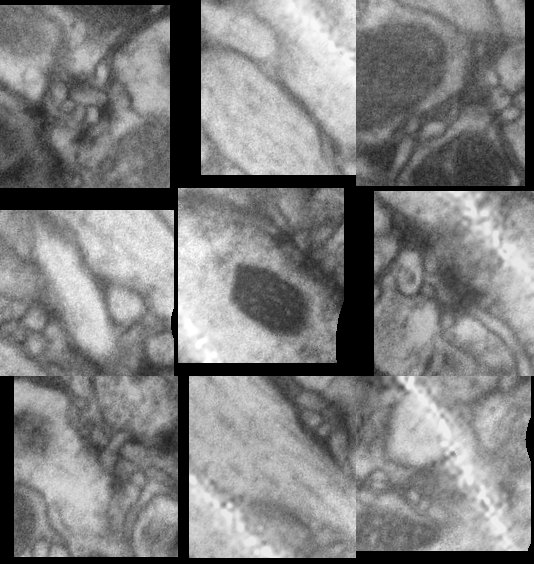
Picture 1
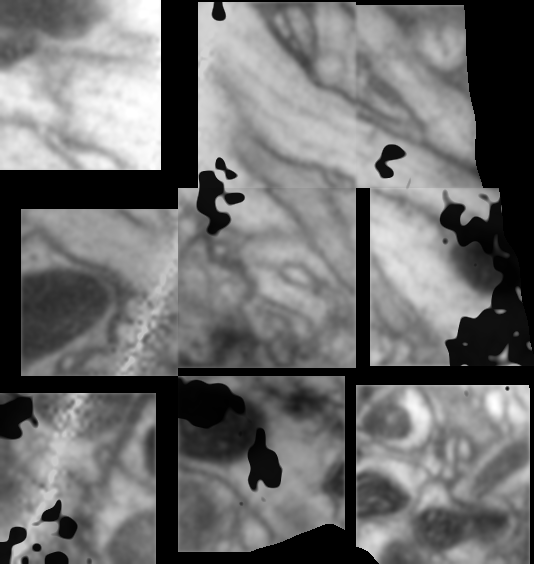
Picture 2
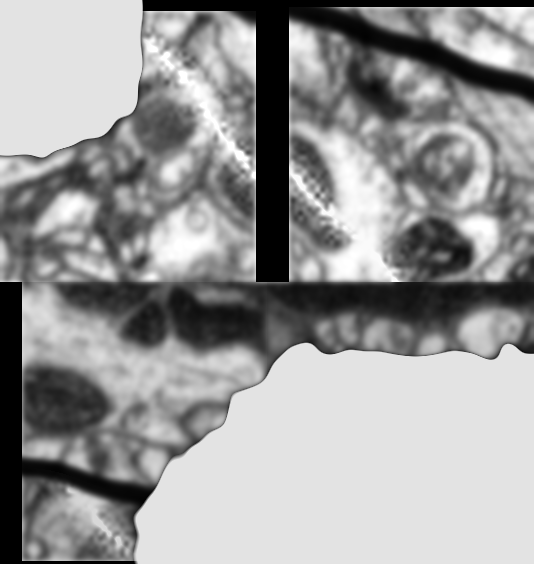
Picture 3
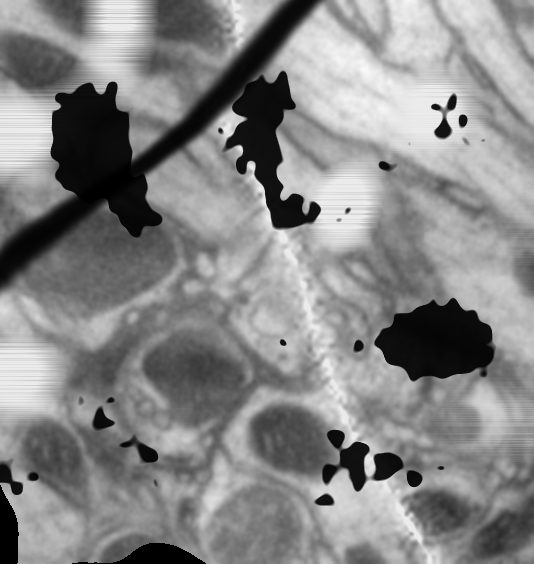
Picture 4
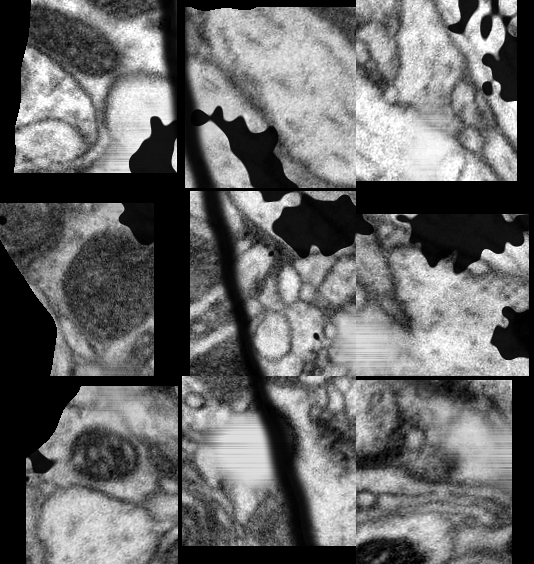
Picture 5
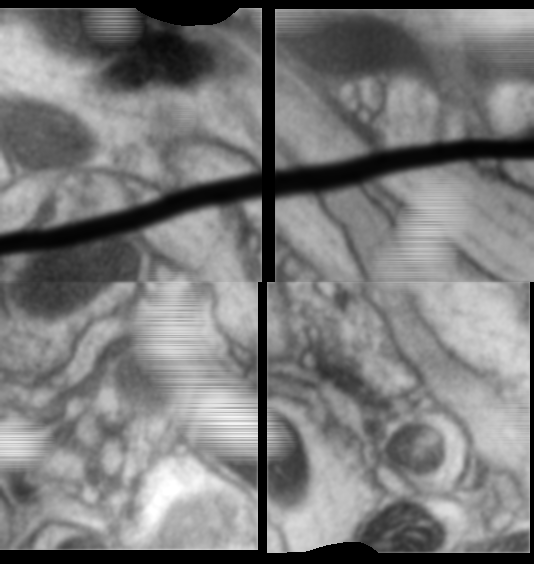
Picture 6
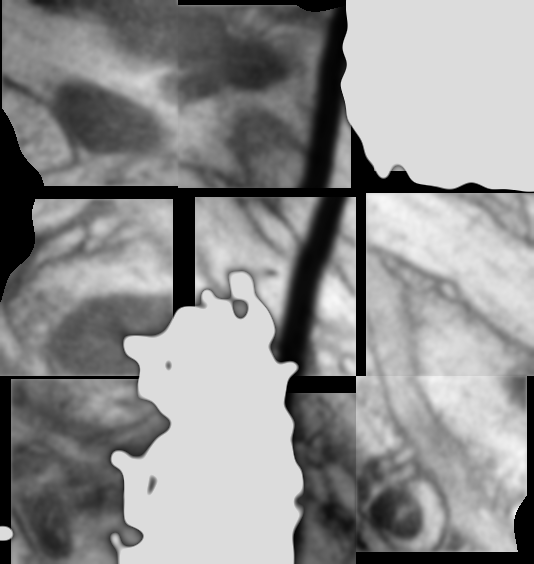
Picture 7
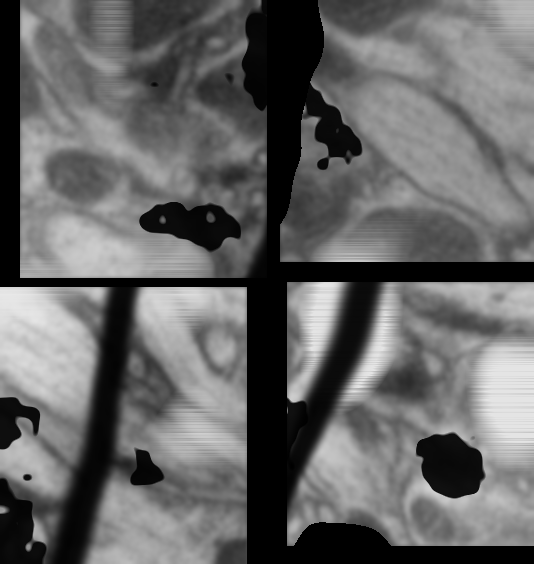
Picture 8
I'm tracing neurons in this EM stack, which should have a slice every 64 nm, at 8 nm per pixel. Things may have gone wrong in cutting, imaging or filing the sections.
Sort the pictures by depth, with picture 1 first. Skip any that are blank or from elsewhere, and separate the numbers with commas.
1, 8, 5, 4, 2, 7, 6, 3

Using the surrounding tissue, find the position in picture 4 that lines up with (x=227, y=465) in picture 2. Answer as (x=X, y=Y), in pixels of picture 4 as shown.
(x=308, y=484)

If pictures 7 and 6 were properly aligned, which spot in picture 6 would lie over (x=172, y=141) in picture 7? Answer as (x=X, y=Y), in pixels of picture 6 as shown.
(x=91, y=151)

